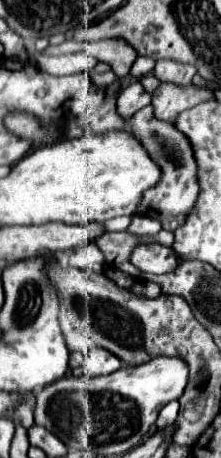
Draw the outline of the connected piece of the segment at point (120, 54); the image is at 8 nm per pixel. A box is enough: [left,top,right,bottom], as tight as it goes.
[43,37,137,77]

